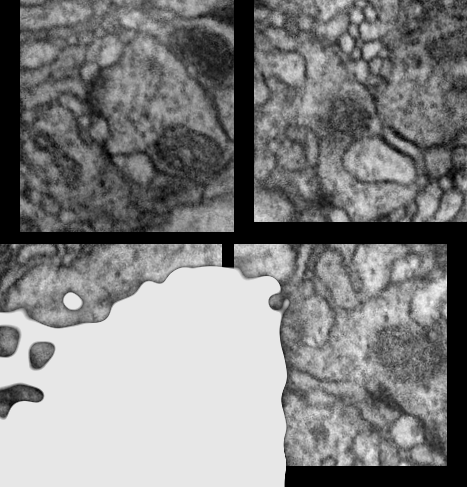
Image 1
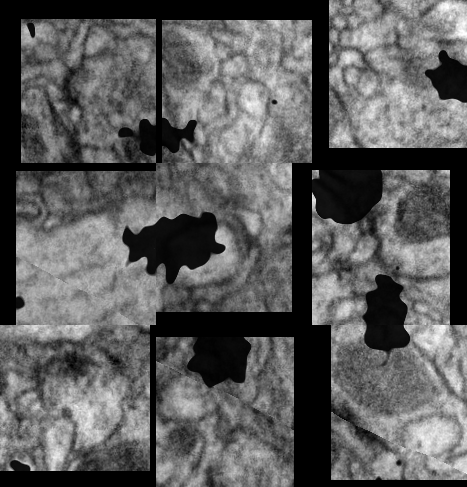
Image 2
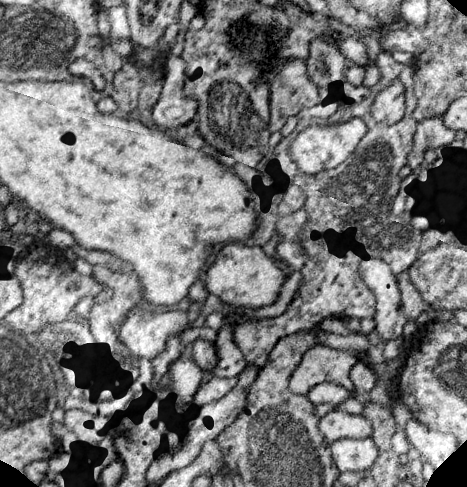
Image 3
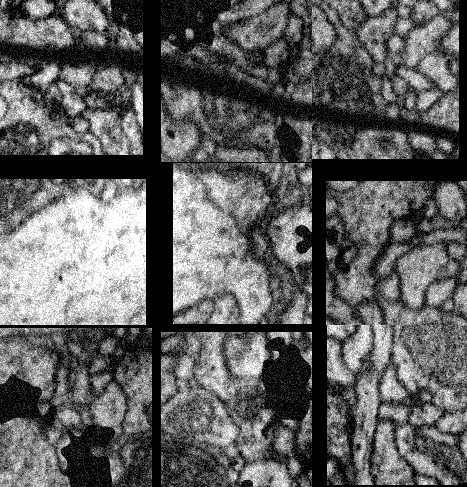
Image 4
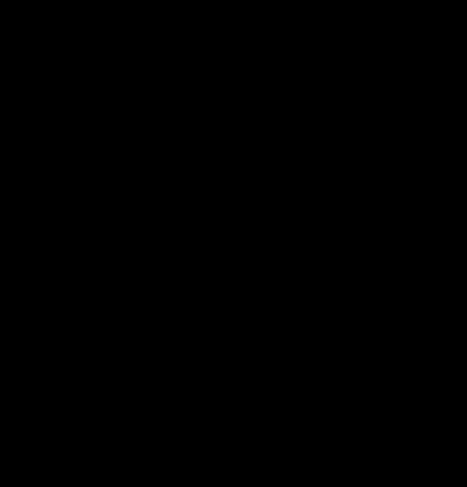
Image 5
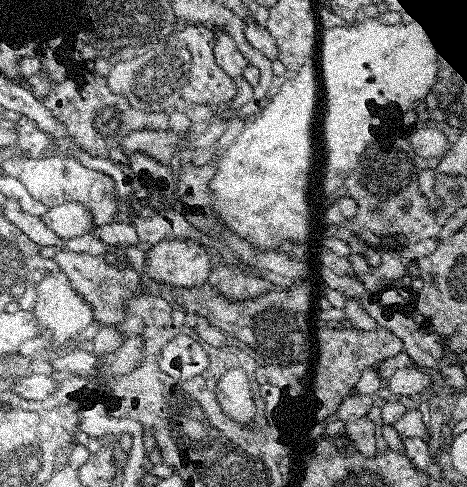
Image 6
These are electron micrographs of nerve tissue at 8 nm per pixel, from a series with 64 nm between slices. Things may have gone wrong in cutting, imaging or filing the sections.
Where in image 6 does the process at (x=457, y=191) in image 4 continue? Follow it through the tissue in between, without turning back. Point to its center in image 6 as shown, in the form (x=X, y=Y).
(x=33, y=387)

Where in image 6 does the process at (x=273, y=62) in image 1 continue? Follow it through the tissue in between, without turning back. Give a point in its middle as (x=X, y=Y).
(x=233, y=396)

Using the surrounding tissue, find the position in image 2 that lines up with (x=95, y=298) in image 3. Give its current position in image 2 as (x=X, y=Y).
(x=130, y=376)

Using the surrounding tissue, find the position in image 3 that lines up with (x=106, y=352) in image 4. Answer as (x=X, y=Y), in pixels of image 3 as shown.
(x=37, y=246)

